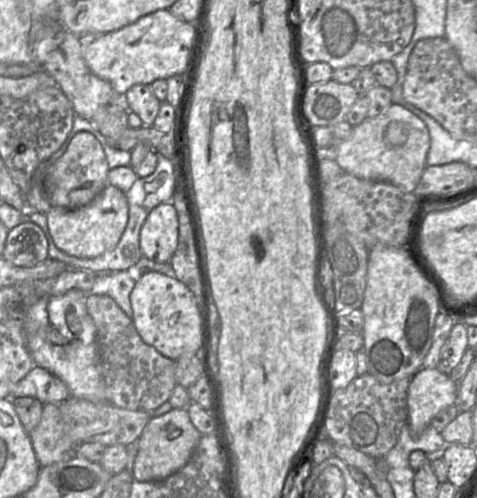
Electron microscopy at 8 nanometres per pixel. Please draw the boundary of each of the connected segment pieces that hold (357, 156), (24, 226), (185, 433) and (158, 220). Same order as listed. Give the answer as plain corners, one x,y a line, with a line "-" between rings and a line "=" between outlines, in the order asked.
395,103
377,117
364,119
348,139
335,143
336,162
343,171
361,179
389,182
405,192
413,192
418,185
429,148
430,134
423,120
=
27,221
8,231
1,255
6,261
21,267
32,267
48,257
48,242
43,230
=
173,408
159,417
151,417
138,438
132,476
140,482
160,481
180,470
191,458
202,434
192,424
186,408
=
161,203
154,207
140,230
142,256
158,263
169,262
178,244
178,225
173,204

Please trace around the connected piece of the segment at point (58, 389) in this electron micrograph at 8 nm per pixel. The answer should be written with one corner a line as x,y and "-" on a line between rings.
35,365
21,379
11,393
11,398
33,397
42,404
59,404
70,397
67,385
48,370

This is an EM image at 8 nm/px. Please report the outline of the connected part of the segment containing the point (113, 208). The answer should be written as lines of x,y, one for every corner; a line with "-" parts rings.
107,184
88,205
76,209
52,207
46,219
49,233
59,250
79,258
95,258
112,250
125,230
128,221
126,193

